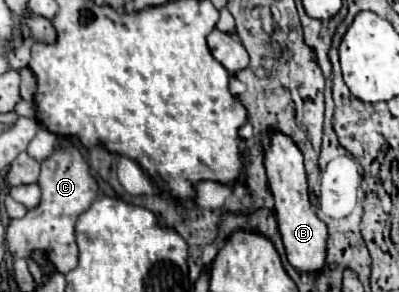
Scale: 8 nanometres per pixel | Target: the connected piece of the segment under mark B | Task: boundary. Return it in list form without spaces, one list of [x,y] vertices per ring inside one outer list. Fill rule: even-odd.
[[[271,131],[271,141],[269,141],[269,147],[265,149],[265,169],[267,169],[269,189],[275,197],[275,213],[277,213],[275,217],[277,217],[279,233],[281,233],[289,263],[299,273],[321,271],[325,265],[327,227],[311,211],[309,193],[307,193],[307,177],[305,177],[305,167],[303,167],[303,153],[289,135],[281,131]]]

